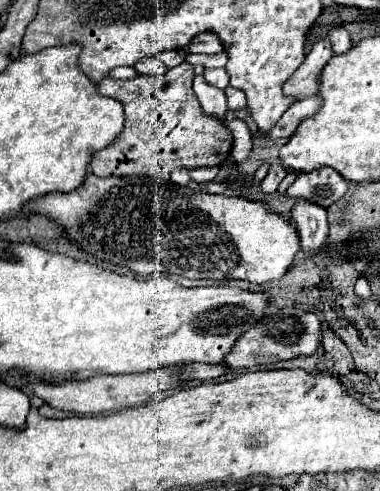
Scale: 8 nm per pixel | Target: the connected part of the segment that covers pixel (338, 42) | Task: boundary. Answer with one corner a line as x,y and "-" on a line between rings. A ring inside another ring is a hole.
334,26
334,28
328,32
328,36
330,36
330,40
332,40
332,50
334,50
336,54
342,54
342,52
346,52
346,50
352,46
350,34
348,34
348,30
346,30
344,26

